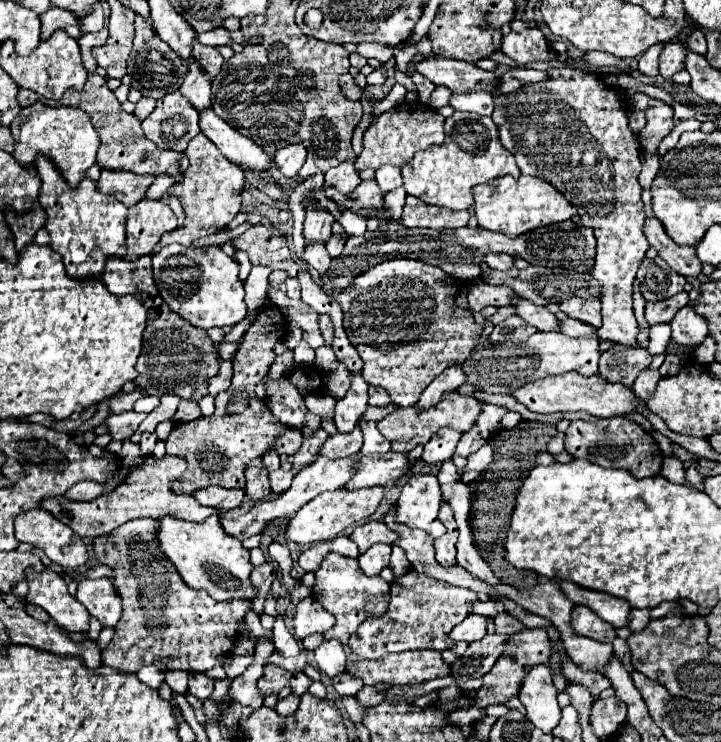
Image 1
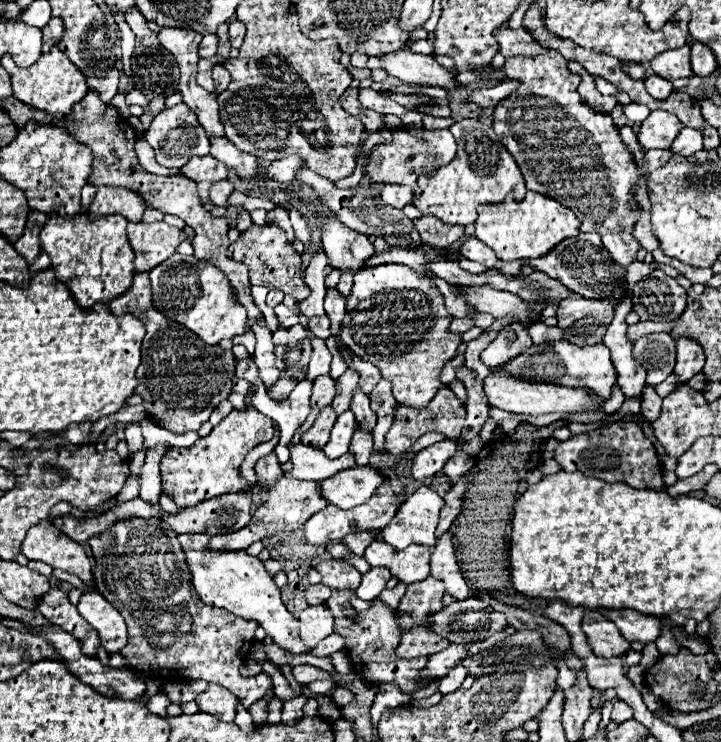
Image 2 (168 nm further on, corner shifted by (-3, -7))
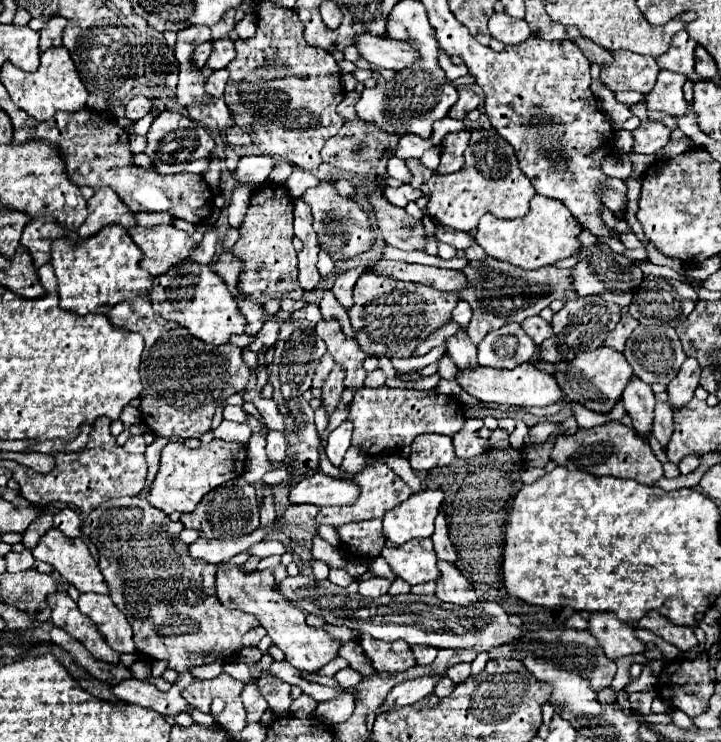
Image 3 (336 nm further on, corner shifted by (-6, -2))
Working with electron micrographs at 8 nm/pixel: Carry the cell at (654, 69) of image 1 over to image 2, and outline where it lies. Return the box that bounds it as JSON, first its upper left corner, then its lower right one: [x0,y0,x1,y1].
[644,75,672,101]

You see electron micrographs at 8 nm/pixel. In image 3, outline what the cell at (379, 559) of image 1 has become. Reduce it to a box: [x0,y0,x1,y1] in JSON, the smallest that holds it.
[359,576,389,598]

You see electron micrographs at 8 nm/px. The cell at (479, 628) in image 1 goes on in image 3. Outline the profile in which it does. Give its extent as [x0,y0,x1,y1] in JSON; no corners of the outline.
[377,674,445,712]

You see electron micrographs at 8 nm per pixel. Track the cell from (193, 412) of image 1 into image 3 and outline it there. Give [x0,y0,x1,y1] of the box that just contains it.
[212,420,251,444]

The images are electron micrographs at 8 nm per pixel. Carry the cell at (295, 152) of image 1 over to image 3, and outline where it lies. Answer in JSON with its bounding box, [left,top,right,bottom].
[235,156,277,182]

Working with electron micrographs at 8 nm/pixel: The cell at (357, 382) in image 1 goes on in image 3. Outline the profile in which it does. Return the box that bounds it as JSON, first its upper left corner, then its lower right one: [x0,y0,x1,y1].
[325,420,353,466]

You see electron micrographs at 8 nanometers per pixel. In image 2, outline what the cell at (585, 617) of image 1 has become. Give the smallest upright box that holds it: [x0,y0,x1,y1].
[582,611,630,657]

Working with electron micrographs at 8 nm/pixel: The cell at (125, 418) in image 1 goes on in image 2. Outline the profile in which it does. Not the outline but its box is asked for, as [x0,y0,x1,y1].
[126,423,144,455]

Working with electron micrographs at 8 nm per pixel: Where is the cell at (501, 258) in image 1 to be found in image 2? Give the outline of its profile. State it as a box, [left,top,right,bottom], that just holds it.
[460,237,498,269]

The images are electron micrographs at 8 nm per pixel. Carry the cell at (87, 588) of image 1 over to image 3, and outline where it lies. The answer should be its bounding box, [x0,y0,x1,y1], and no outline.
[77,594,135,652]

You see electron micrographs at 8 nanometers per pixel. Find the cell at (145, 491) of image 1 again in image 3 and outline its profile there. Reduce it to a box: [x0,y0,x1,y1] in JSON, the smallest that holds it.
[53,508,83,538]

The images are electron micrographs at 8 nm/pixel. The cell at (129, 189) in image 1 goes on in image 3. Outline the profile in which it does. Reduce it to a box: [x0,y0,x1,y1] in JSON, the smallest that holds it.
[77,188,137,238]

